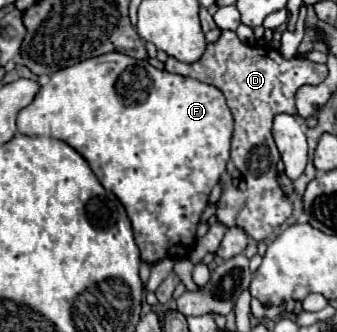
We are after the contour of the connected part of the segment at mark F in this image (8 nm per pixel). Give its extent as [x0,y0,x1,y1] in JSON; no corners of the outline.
[17,52,233,264]

